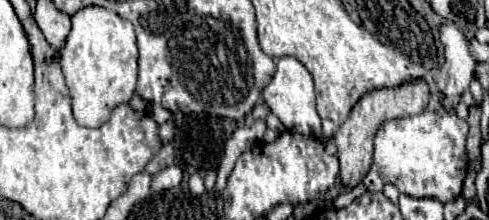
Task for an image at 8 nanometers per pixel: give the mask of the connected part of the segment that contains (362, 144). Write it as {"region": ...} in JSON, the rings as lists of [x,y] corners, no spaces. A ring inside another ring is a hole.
{"region":[[[426,80],[404,82],[396,88],[378,88],[378,90],[372,90],[368,94],[364,94],[356,102],[356,106],[352,108],[348,120],[334,134],[334,140],[336,140],[336,146],[338,146],[342,184],[348,186],[348,188],[354,188],[368,174],[370,164],[372,164],[372,140],[374,140],[374,134],[376,134],[376,120],[392,120],[392,118],[420,114],[420,112],[426,110],[428,100],[430,100],[430,88],[428,88]]]}

